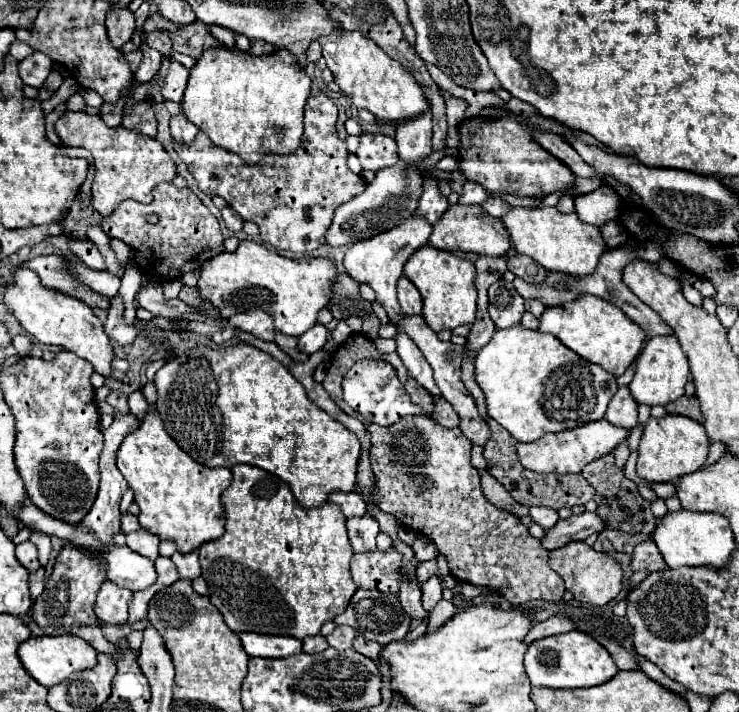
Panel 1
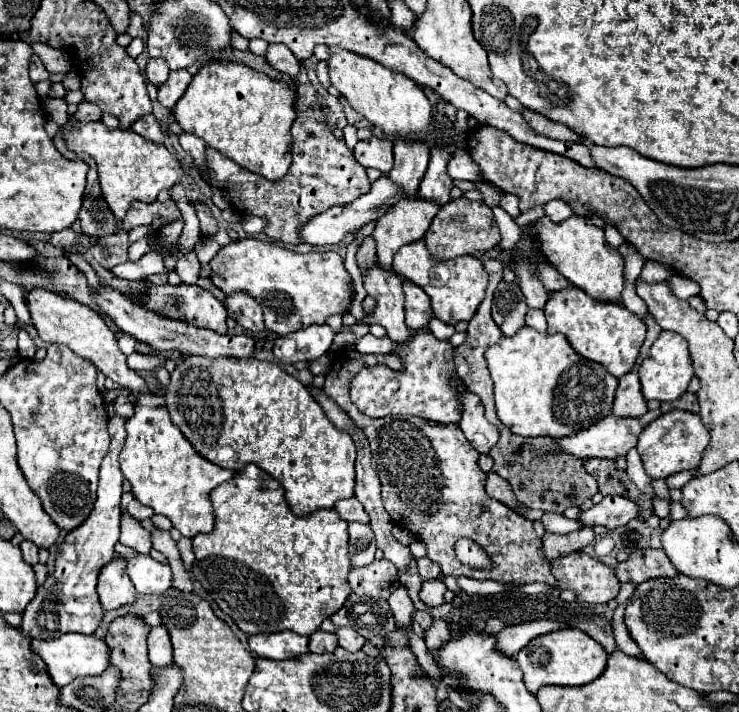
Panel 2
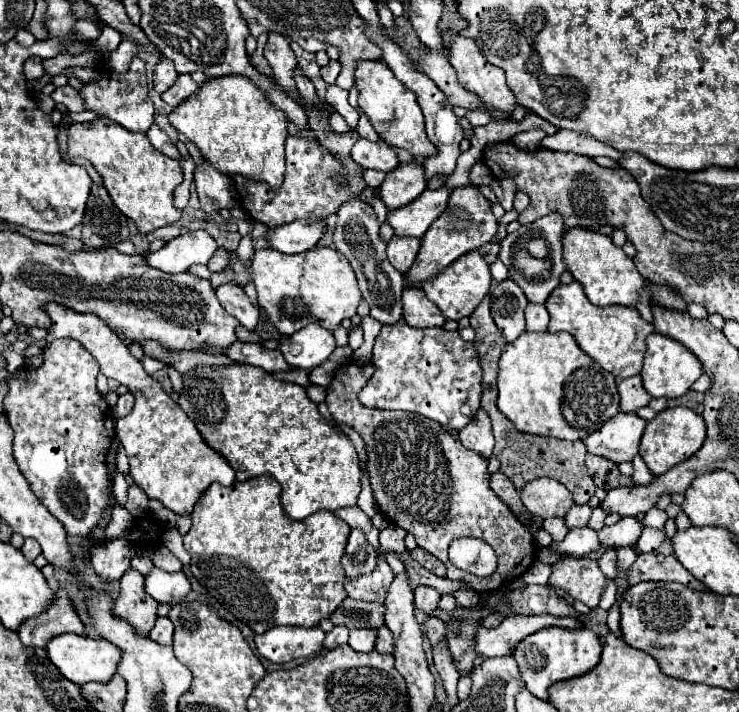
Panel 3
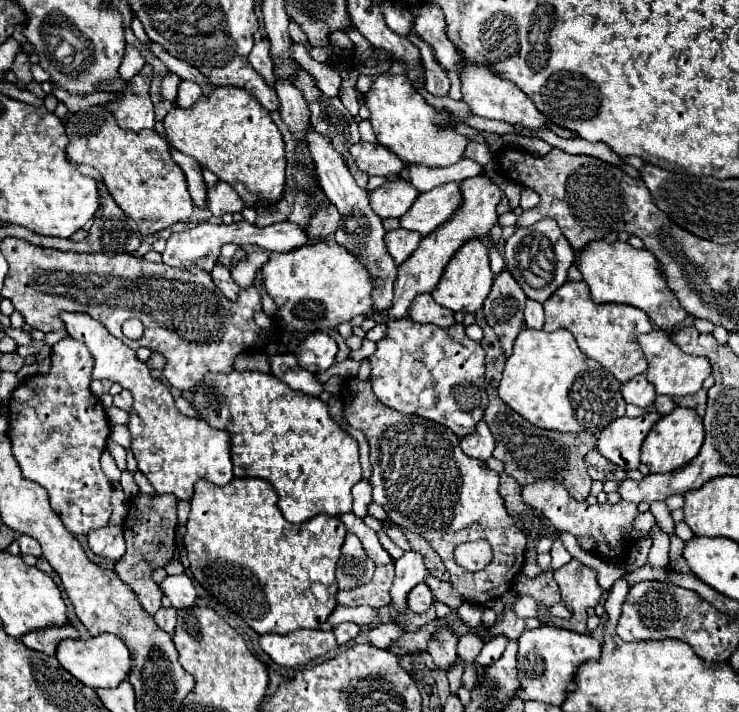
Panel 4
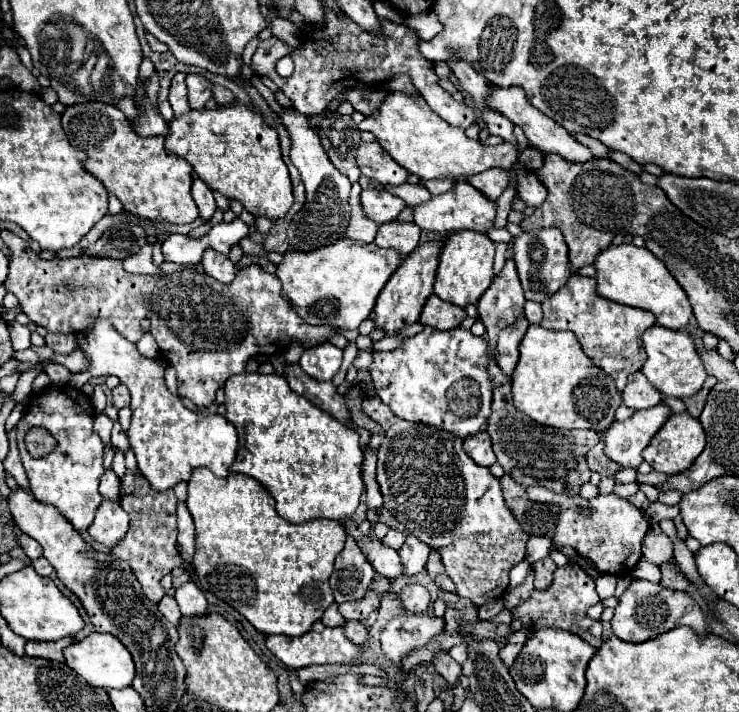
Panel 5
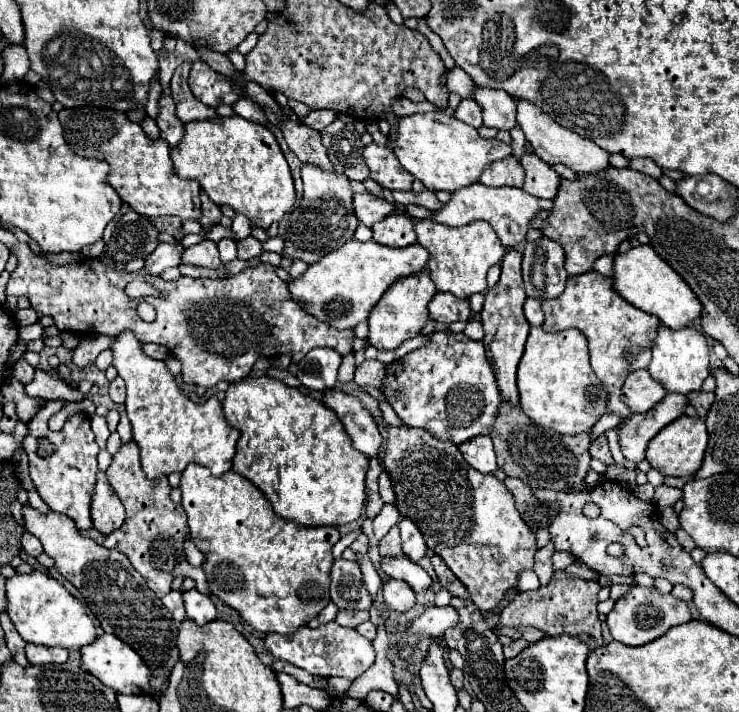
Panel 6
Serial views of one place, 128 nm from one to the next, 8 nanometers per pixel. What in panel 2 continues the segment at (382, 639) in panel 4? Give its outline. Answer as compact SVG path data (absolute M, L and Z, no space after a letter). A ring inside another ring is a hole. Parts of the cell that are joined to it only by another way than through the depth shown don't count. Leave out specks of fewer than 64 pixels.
M338 628L336 636L338 636L338 644L344 650L348 650L348 652L356 652L364 644L364 638L356 630L352 630L352 628Z

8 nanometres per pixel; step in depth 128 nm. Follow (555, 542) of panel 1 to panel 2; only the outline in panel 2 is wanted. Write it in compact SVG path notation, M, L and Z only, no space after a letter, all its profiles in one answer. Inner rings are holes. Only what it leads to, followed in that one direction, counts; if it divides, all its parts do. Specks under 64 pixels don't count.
M606 496L600 504L592 506L586 512L580 512L578 522L586 528L604 526L608 530L614 530L618 526L628 524L632 518L636 518L638 506L622 496Z

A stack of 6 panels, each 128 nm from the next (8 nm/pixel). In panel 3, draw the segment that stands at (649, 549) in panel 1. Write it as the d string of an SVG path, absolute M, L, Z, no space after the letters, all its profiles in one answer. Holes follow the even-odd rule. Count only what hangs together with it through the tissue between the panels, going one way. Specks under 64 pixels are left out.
M608 550L602 554L602 558L598 560L600 570L606 574L606 578L610 580L618 580L618 566L616 566L616 550ZM638 552L636 562L626 570L624 578L630 586L644 582L644 580L662 580L662 582L680 582L696 590L706 590L704 584L698 580L692 580L688 572L684 572L684 566L674 556L664 556L658 552Z

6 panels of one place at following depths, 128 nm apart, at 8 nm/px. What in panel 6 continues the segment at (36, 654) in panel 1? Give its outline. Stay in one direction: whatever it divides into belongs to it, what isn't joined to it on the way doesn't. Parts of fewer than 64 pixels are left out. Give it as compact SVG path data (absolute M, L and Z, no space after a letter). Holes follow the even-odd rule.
M100 634L92 644L86 644L80 650L80 666L86 672L90 672L92 676L96 676L104 686L112 688L114 692L152 694L152 688L148 684L150 682L150 668L142 662L142 658L128 644L124 644L114 634Z

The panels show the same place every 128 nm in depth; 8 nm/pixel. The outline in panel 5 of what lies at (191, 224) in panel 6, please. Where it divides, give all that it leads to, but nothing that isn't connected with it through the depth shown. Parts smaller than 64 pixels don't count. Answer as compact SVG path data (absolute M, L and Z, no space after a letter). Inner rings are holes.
M163 233L157 237L157 240L153 244L146 244L142 246L136 254L124 258L124 268L132 274L162 274L158 266L154 266L152 262L152 250L153 248L161 244L167 237L168 233Z

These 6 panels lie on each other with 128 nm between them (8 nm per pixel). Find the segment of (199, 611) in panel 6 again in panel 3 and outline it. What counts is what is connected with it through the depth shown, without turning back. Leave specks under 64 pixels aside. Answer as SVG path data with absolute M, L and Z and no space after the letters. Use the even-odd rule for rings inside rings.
M152 568L144 576L144 590L156 602L172 602L184 598L190 592L190 582L182 572L166 572L162 568Z

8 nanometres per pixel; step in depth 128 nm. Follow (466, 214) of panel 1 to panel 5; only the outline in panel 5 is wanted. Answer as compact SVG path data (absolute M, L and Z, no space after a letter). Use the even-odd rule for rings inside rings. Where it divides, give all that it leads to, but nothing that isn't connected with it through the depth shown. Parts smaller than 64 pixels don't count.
M492 168L486 172L480 172L476 176L470 176L466 180L468 184L476 186L478 192L484 192L490 200L498 200L500 194L508 188L508 172L502 168ZM442 234L440 238L430 240L422 246L418 246L414 252L410 252L404 258L404 264L392 274L392 280L388 280L388 284L384 286L384 292L380 292L376 308L374 308L374 312L376 312L374 322L376 322L376 326L382 326L388 332L388 336L396 336L396 330L418 322L422 306L426 304L426 300L428 300L428 296L432 294L432 288L434 288L438 256L440 256L440 250L444 246L446 236L448 234Z

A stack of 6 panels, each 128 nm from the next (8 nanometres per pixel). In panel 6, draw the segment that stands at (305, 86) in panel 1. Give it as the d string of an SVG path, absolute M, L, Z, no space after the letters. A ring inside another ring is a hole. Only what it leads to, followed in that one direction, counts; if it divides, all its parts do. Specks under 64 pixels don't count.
M236 114L186 122L184 140L172 148L170 156L178 176L198 180L212 202L232 206L236 212L248 216L252 226L268 230L268 226L280 222L296 202L288 162L276 136L264 124L244 120Z

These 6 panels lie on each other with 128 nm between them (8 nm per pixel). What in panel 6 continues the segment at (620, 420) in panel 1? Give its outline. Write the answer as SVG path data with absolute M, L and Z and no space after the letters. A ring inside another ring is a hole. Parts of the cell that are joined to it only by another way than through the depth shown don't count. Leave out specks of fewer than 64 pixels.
M648 370L630 372L622 388L622 396L630 412L648 412L664 398L664 394L666 390L656 380L652 380Z

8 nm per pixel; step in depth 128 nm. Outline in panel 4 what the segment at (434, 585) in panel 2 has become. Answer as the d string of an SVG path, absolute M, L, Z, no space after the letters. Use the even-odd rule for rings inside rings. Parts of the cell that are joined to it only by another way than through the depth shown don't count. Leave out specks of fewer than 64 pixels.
M420 582L412 592L410 592L410 596L408 596L408 606L410 606L410 610L412 612L426 612L432 604L436 602L436 598L432 596L432 592L430 592L430 588L424 584L424 582Z

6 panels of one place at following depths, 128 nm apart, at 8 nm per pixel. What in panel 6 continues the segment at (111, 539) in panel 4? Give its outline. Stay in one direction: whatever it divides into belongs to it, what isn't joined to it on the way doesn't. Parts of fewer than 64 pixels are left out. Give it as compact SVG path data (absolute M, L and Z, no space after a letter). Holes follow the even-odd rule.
M100 472L98 474L98 482L96 482L96 492L92 496L92 522L94 528L108 536L110 532L114 532L116 528L120 528L126 520L124 514L124 506L120 502L120 498L116 496L116 492L110 488L106 474Z

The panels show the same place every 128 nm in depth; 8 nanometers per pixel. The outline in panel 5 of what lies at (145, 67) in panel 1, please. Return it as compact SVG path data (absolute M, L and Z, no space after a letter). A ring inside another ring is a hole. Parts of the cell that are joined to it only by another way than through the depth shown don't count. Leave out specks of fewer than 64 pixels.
M178 72L174 78L172 78L172 84L170 84L170 94L168 94L168 102L174 110L174 116L182 116L190 110L188 106L188 96L186 96L186 82L184 82L186 74Z

